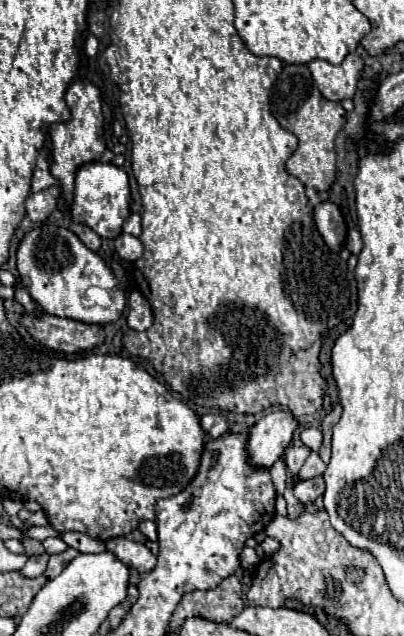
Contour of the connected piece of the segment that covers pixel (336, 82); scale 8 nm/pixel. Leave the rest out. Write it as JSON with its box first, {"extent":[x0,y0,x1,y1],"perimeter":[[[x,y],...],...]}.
{"extent":[309,54,363,102],"perimeter":[[[347,54],[345,60],[337,66],[325,60],[309,62],[311,76],[319,88],[319,92],[327,100],[341,102],[345,98],[353,98],[359,82],[359,72],[363,70],[363,60],[357,54]]]}

